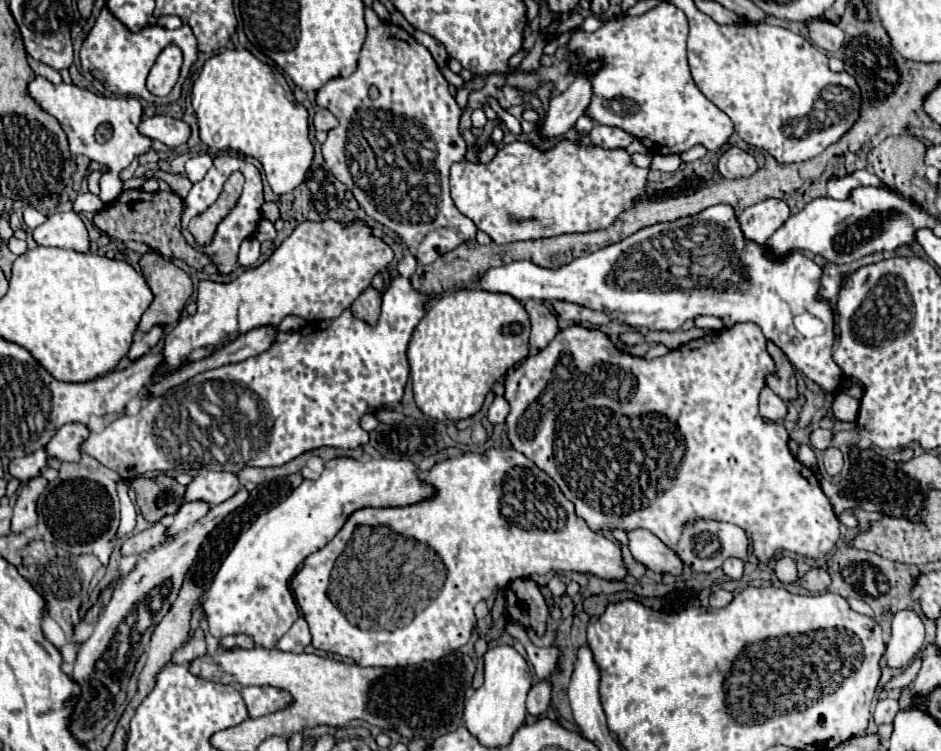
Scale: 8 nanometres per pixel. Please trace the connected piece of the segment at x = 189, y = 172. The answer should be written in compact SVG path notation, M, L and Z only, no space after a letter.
M200 154L188 161L188 165L185 165L185 174L190 181L201 181L212 165L213 159L208 154Z

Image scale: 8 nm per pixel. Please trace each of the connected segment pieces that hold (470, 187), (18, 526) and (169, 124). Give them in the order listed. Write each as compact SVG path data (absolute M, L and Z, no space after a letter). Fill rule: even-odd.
M514 141L502 149L498 149L496 157L488 163L470 163L460 161L450 171L450 191L452 201L462 215L474 221L474 225L488 233L494 243L504 245L512 241L528 241L542 237L556 237L564 233L586 233L610 227L616 221L616 215L624 211L624 207L632 207L640 195L644 195L648 172L659 169L665 172L676 171L680 164L679 154L655 154L647 169L640 169L630 161L626 149L604 151L600 147L584 147L574 141L558 141L552 149L540 151L536 145L526 141Z
M40 475L30 479L26 485L22 485L16 505L14 505L14 515L12 515L12 533L22 533L28 527L34 527L38 521L36 515L36 499L44 491L48 481Z
M154 115L144 119L138 125L138 131L150 139L158 139L168 147L184 145L190 137L190 127L184 121L166 117L166 115Z

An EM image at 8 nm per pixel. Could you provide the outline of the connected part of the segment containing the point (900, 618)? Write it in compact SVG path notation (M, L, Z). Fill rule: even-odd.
M902 609L892 621L892 639L886 647L890 667L906 667L924 645L922 617L912 609Z

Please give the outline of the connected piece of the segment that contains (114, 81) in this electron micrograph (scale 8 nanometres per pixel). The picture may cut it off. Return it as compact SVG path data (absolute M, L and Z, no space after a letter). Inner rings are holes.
M104 7L100 11L100 17L96 19L90 35L84 39L82 51L80 51L80 61L82 61L82 69L90 71L110 93L114 95L130 95L130 97L140 97L146 99L154 105L166 105L166 103L174 103L180 97L182 85L188 79L190 67L198 57L198 45L196 45L196 37L192 33L192 29L188 25L182 25L180 29L164 29L160 25L146 25L144 29L132 33L118 17L114 17L108 7ZM170 43L178 45L184 53L184 65L182 65L182 73L180 79L176 83L176 87L172 89L170 95L166 97L154 97L152 93L148 93L146 89L146 77L150 73L150 67L154 65L154 57L168 47Z

